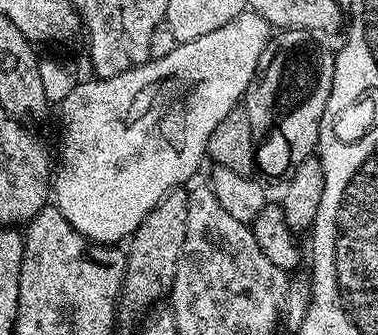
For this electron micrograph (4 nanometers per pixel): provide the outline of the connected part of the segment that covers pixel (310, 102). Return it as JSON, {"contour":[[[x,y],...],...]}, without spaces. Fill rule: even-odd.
{"contour":[[[283,30],[275,33],[262,49],[260,64],[250,82],[250,88],[244,95],[244,105],[248,112],[248,120],[252,120],[252,136],[254,137],[254,164],[261,177],[285,180],[293,174],[294,169],[306,158],[315,153],[320,132],[320,120],[324,116],[324,108],[328,104],[328,96],[332,92],[334,79],[334,54],[326,51],[315,35],[305,30]]]}

